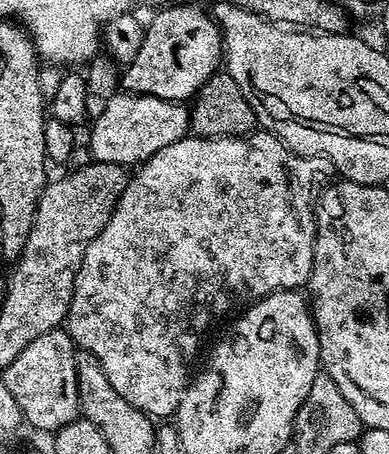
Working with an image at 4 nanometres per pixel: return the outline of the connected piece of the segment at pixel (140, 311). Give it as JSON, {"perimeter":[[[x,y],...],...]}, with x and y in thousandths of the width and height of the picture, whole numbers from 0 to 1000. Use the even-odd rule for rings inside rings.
{"perimeter":[[[676,286],[650,289],[635,300],[486,295],[458,313],[406,330],[406,339],[370,355],[337,381],[329,407],[293,454],[270,502],[221,546],[208,590],[198,599],[188,661],[180,665],[170,703],[170,727],[185,738],[185,751],[193,753],[198,769],[257,795],[272,833],[283,833],[283,850],[293,850],[293,859],[303,859],[303,868],[314,868],[314,877],[324,877],[334,894],[365,903],[393,921],[450,919],[473,874],[473,861],[483,857],[488,830],[496,826],[494,800],[514,775],[524,729],[542,718],[545,705],[560,703],[566,687],[591,685],[596,670],[640,674],[699,643],[722,643],[738,634],[779,637],[799,619],[812,540],[807,443],[864,385],[864,368],[838,348],[763,344],[717,300]]]}

